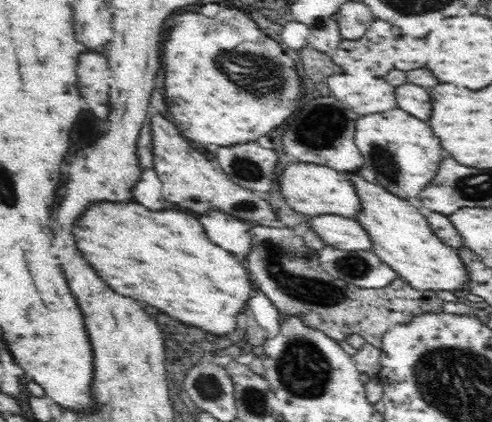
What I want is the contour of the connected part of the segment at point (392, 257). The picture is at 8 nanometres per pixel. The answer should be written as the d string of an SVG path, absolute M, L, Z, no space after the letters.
M360 173L346 174L354 188L359 208L355 219L366 230L372 243L372 251L382 262L390 265L400 278L422 292L438 290L468 291L467 271L457 250L444 244L428 224L426 217L414 207L411 200L388 192L382 186L366 181Z

